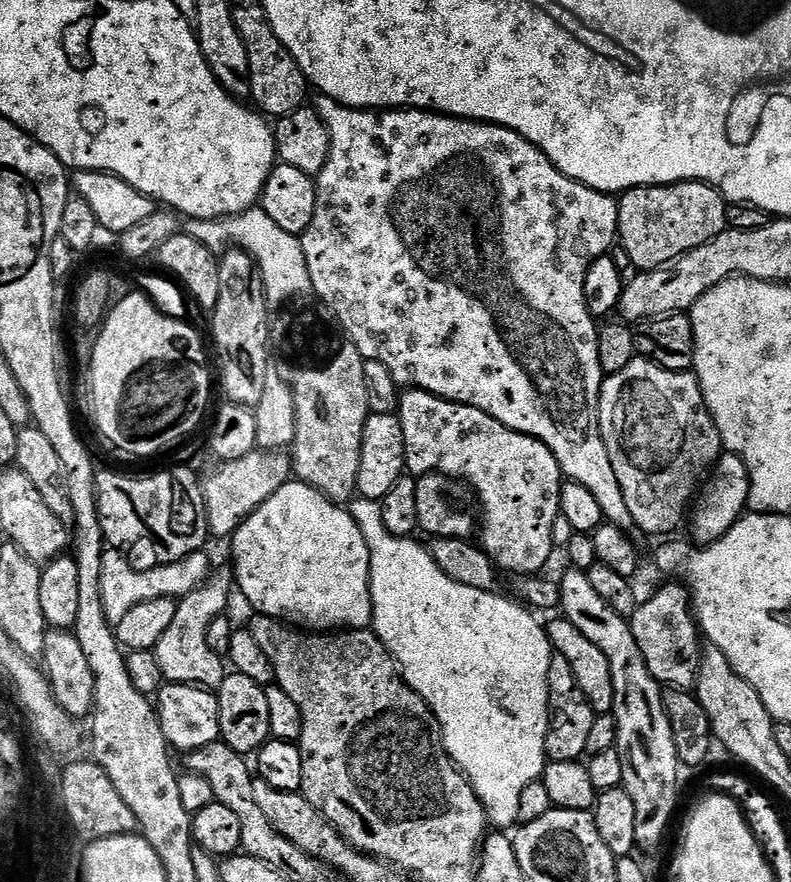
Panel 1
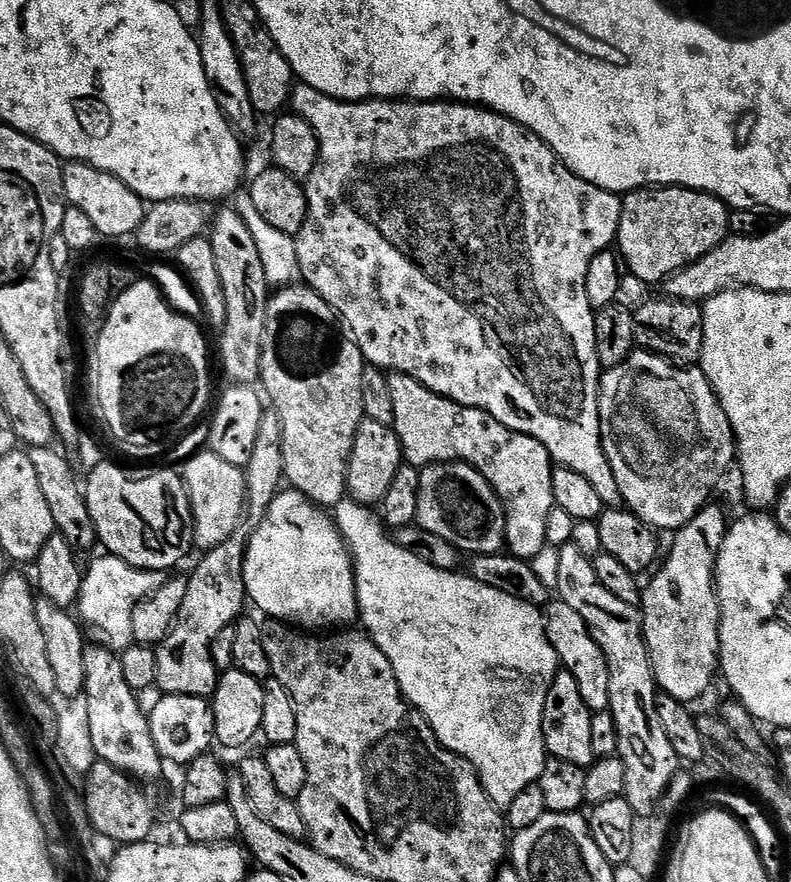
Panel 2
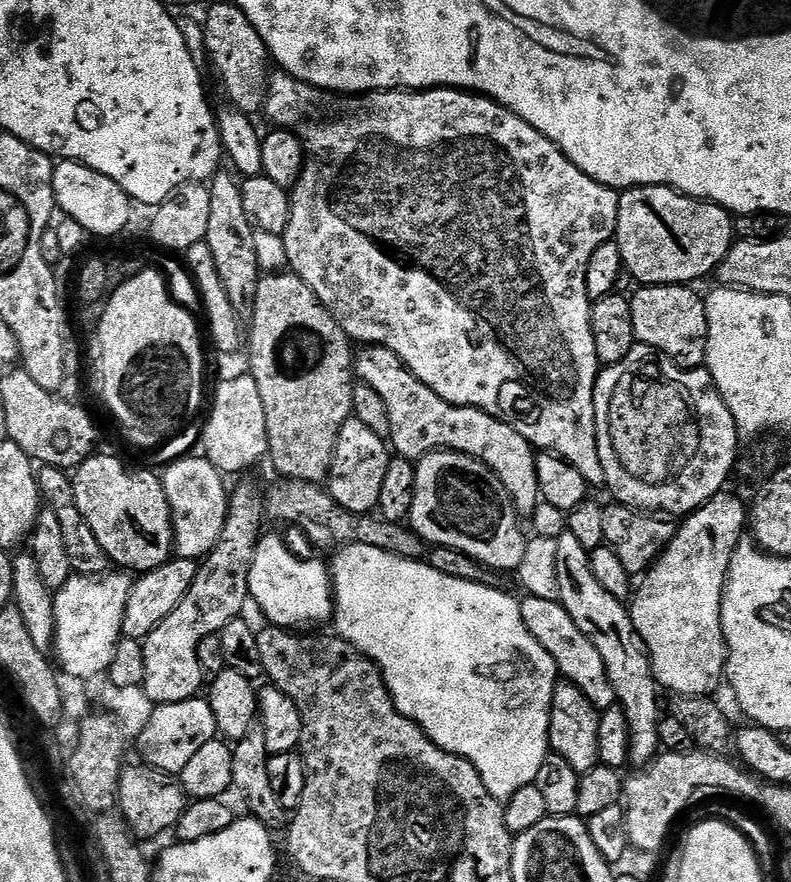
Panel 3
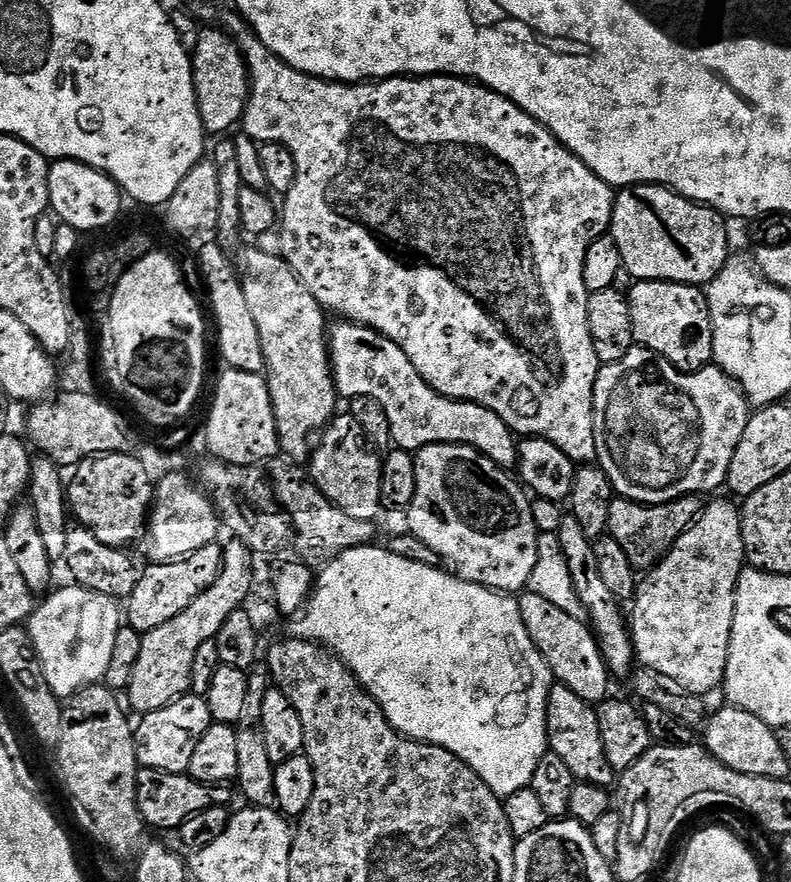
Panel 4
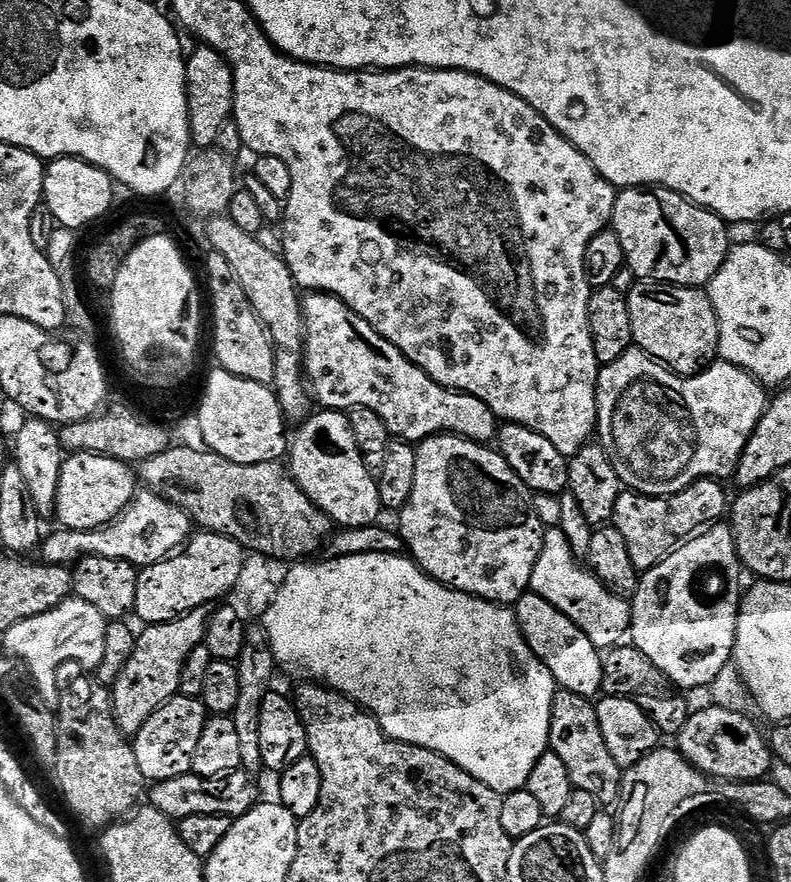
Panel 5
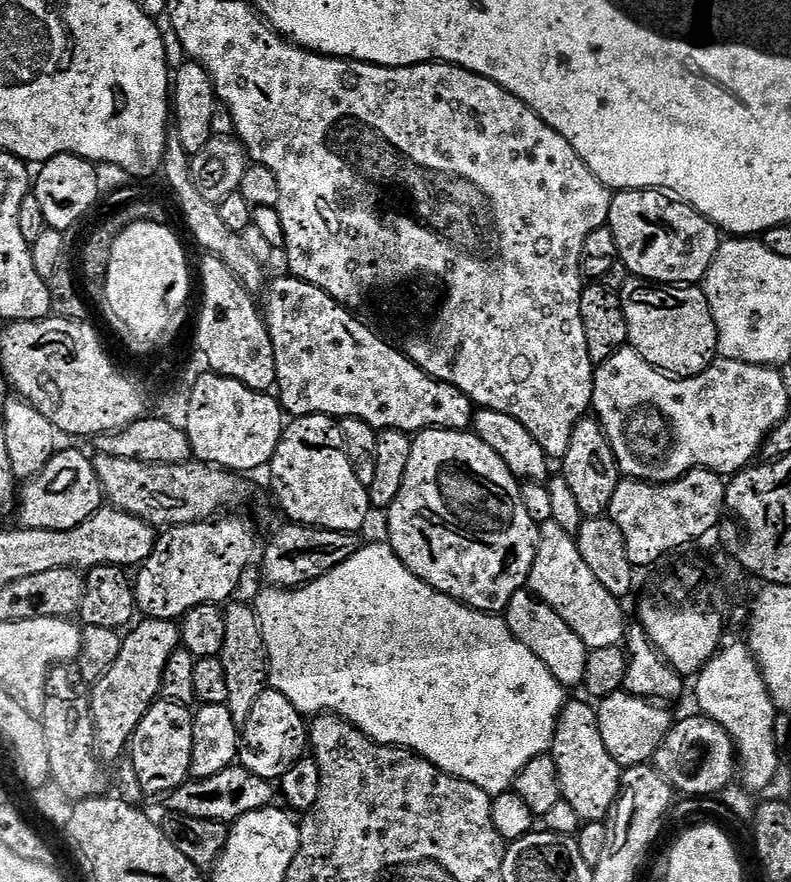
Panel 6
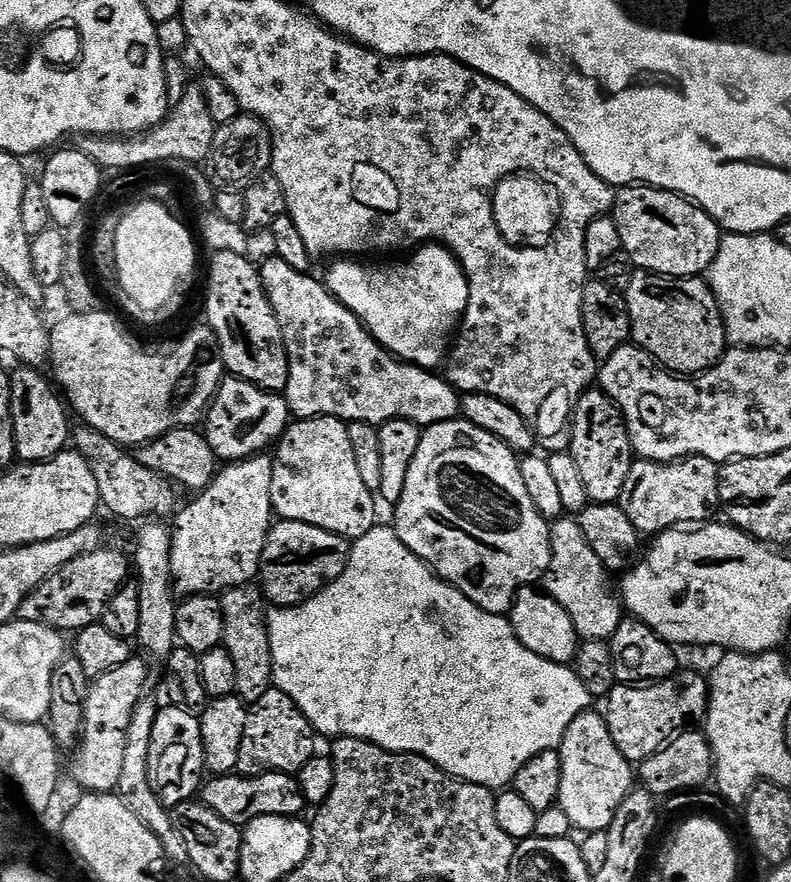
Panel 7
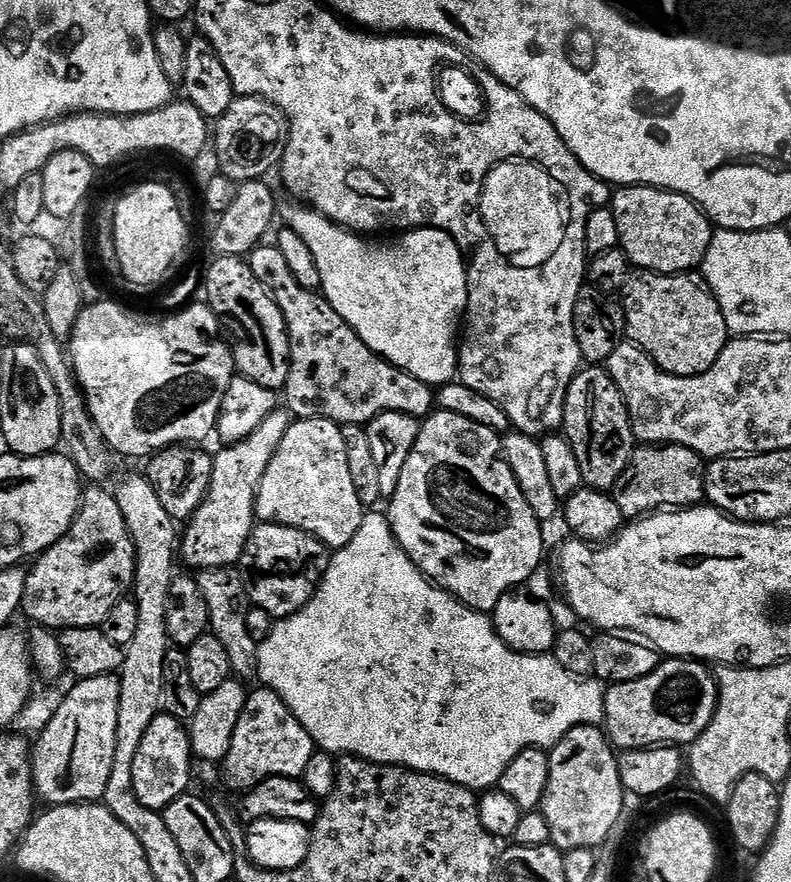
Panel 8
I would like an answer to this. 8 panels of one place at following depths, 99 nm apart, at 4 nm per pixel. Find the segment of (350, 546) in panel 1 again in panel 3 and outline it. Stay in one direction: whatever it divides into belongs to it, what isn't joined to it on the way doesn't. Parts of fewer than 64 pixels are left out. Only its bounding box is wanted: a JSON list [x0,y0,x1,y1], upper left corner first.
[248,535,334,630]

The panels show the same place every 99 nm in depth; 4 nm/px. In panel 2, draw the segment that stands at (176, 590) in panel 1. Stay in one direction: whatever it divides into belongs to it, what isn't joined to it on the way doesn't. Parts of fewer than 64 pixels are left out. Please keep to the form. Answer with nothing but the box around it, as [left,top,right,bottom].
[78,554,165,650]

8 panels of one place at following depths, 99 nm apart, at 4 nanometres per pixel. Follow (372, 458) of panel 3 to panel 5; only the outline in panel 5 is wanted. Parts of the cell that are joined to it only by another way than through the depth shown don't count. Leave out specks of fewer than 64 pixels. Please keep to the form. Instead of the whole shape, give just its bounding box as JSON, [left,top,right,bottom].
[286,410,382,529]

